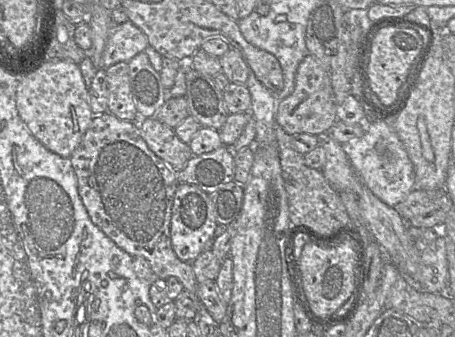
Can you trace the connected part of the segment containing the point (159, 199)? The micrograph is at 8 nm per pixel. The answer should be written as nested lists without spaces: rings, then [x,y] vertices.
[[[108,111],[95,115],[69,159],[77,178],[78,194],[93,224],[131,257],[145,258],[158,278],[166,280],[175,277],[184,291],[196,294],[198,282],[192,264],[180,260],[171,244],[170,223],[178,186],[177,172],[149,149],[142,137],[139,119],[122,120]]]

